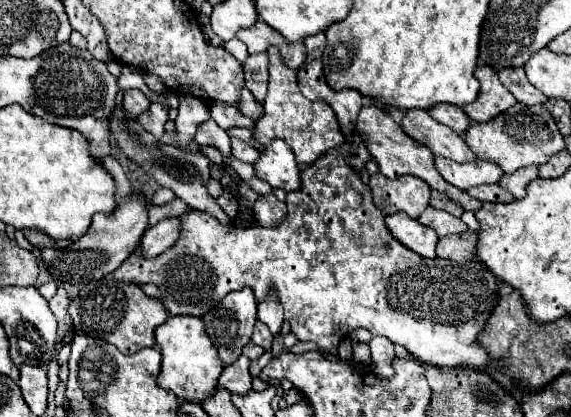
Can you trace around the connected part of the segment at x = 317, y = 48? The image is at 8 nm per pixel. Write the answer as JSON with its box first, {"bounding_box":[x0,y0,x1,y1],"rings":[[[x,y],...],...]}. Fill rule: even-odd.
{"bounding_box":[305,32,327,62],"rings":[[[325,32],[313,34],[313,36],[305,38],[305,46],[307,46],[307,58],[305,58],[305,62],[311,62],[315,58],[321,58],[323,56],[323,50],[325,50],[325,44],[327,44]]]}

